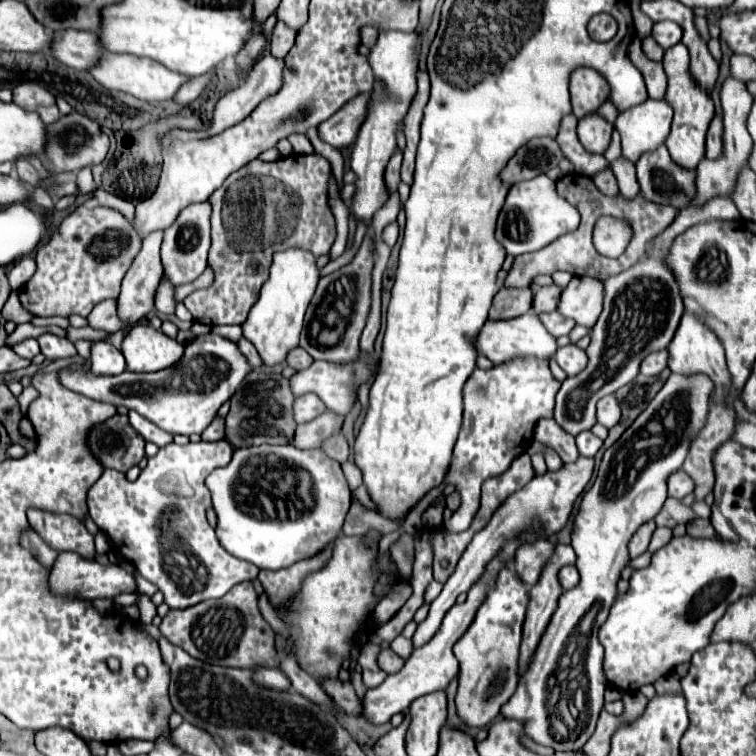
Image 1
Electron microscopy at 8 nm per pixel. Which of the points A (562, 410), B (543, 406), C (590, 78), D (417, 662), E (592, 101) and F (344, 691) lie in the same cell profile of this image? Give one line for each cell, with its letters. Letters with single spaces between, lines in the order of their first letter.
A
B
C E
D
F

